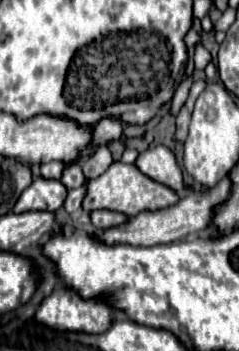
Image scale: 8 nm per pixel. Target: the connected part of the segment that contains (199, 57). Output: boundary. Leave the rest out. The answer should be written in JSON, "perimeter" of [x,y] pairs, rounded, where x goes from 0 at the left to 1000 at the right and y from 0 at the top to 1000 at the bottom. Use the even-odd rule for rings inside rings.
{"perimeter":[[[824,128],[824,140],[816,140],[816,197],[858,197],[874,174],[883,174],[883,151],[849,128]]]}

